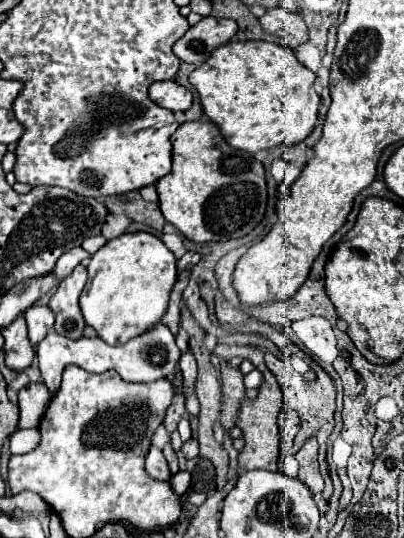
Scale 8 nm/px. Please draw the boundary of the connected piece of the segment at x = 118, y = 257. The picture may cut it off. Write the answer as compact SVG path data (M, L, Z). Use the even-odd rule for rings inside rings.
M144 231L110 239L90 257L86 269L88 285L80 295L80 309L86 323L92 325L108 345L122 345L156 325L168 309L168 295L178 277L172 251L160 237Z

